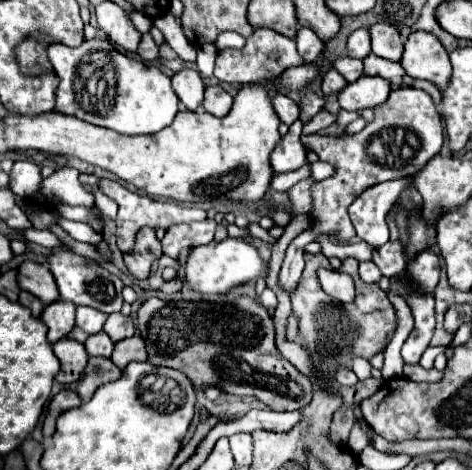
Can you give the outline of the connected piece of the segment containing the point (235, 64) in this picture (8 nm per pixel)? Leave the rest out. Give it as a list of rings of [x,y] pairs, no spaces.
[[[255,28],[255,32],[247,38],[247,44],[241,50],[231,50],[231,48],[219,50],[215,60],[215,76],[219,82],[227,82],[227,84],[253,84],[253,82],[277,78],[287,68],[301,64],[305,64],[305,60],[299,56],[295,48],[295,40],[271,28]]]

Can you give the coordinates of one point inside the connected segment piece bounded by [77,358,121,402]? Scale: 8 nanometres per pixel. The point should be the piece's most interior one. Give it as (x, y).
(99, 371)

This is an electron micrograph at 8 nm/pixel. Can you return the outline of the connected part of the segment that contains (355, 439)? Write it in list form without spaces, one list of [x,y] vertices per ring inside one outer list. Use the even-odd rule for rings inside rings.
[[[355,423],[351,429],[349,439],[347,442],[348,448],[354,453],[361,452],[364,446],[369,445],[369,435],[365,430],[358,424]]]

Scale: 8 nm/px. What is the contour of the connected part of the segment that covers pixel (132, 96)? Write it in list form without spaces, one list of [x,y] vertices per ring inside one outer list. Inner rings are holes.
[[[85,40],[77,48],[53,44],[49,60],[59,76],[55,92],[55,112],[75,116],[95,126],[121,134],[153,134],[173,122],[179,112],[179,98],[171,88],[171,78],[157,66],[139,62],[109,46],[109,40]],[[109,64],[115,74],[115,102],[109,102]]]

